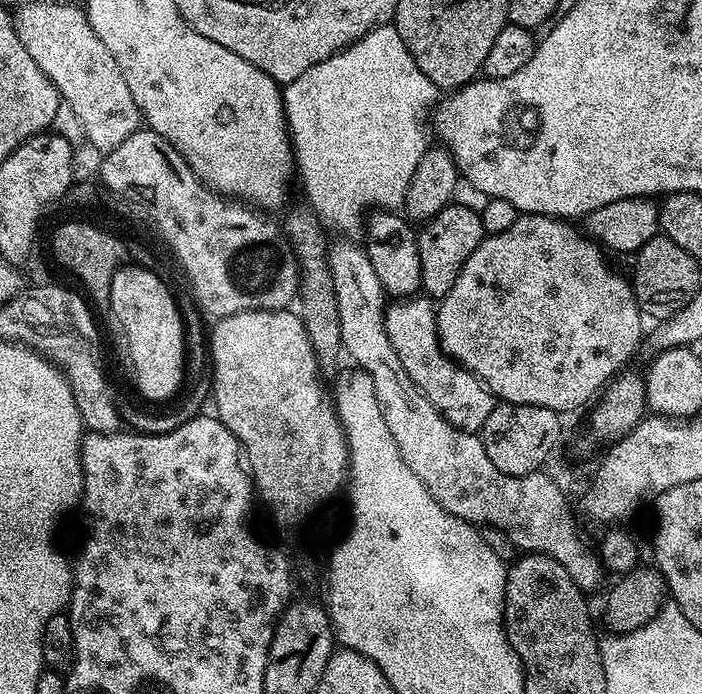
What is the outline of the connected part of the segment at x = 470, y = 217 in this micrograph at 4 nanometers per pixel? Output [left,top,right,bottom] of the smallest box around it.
[416,202,485,298]

